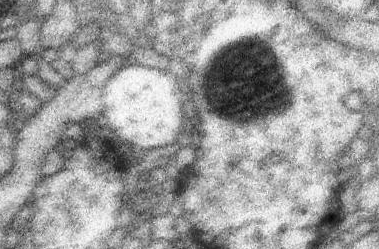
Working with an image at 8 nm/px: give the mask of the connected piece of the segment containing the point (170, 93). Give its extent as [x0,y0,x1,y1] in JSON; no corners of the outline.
[102,65,186,151]

